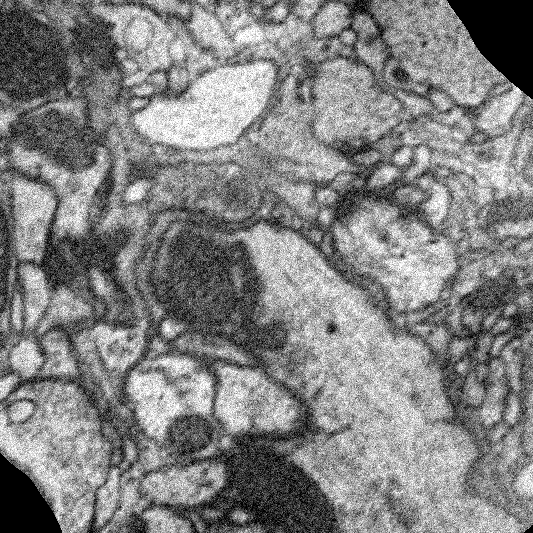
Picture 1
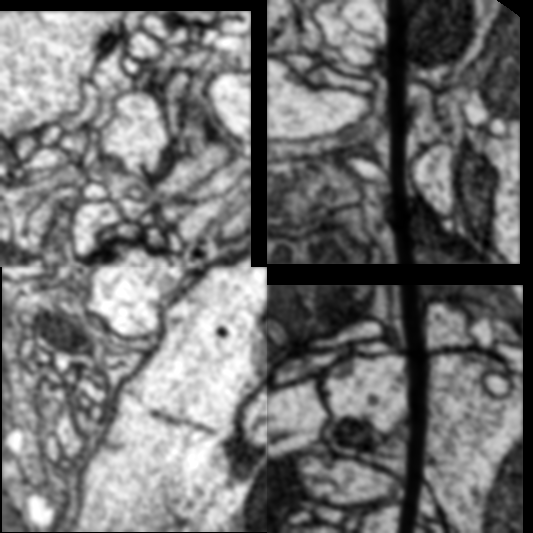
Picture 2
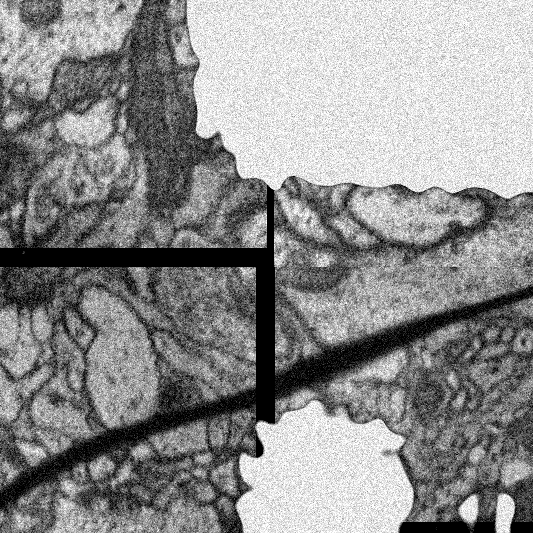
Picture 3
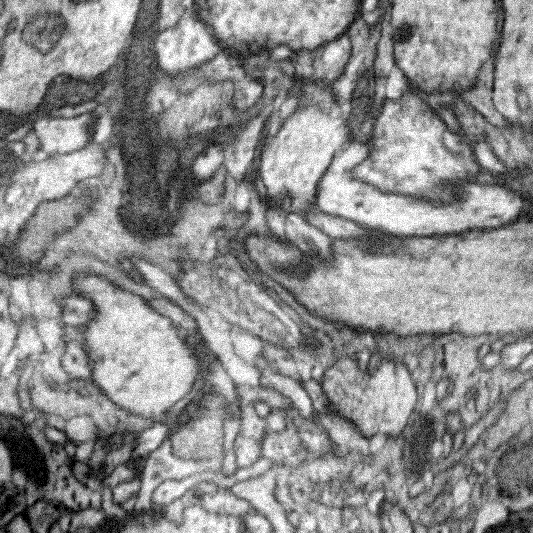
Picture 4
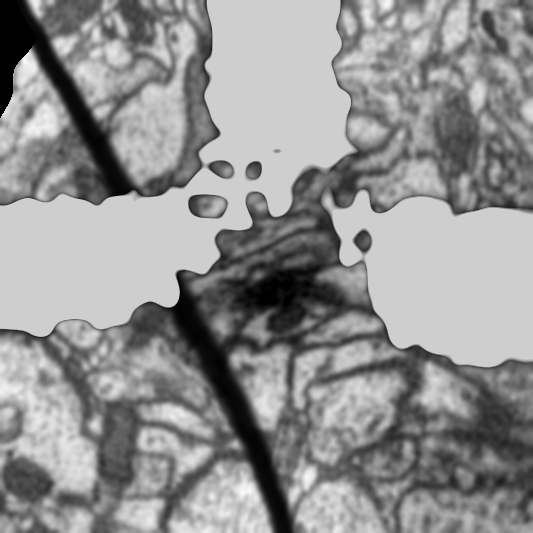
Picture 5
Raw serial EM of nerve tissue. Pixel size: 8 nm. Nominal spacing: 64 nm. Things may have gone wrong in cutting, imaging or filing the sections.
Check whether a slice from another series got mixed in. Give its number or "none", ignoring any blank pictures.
none

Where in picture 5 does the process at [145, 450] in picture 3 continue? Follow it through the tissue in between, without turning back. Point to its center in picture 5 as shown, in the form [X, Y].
[138, 138]

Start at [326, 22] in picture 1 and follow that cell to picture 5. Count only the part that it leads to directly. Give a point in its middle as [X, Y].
[162, 0]

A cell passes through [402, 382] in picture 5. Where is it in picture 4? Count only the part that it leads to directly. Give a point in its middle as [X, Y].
[419, 152]

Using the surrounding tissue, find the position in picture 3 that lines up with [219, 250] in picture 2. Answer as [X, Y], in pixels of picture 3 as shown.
[284, 336]

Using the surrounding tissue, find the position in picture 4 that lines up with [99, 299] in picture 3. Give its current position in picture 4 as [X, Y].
[83, 273]

